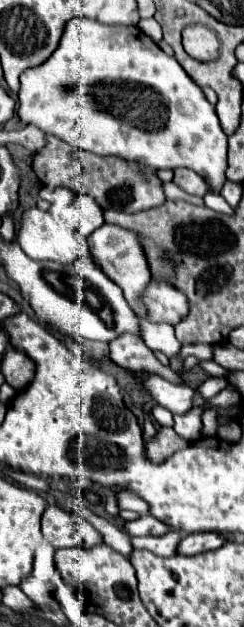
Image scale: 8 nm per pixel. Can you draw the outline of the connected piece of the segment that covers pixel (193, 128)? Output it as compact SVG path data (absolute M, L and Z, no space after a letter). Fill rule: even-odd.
M85 17L71 19L57 51L43 65L27 69L21 75L17 115L25 125L35 125L45 135L55 135L71 147L99 157L113 155L153 169L189 167L207 181L213 193L219 193L227 181L227 135L219 125L215 107L175 57L165 55L159 45L135 25L103 25Z

